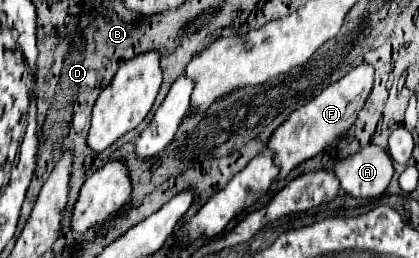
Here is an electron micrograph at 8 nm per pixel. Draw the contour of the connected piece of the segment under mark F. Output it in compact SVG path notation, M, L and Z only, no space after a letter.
M361 64L347 72L341 80L327 86L319 96L309 100L307 104L299 106L291 112L291 116L273 130L273 134L267 140L267 150L273 156L275 166L279 168L279 176L273 180L285 180L287 174L301 162L317 156L321 150L325 150L333 140L343 136L355 122L359 110L363 108L369 92L373 88L373 66Z

